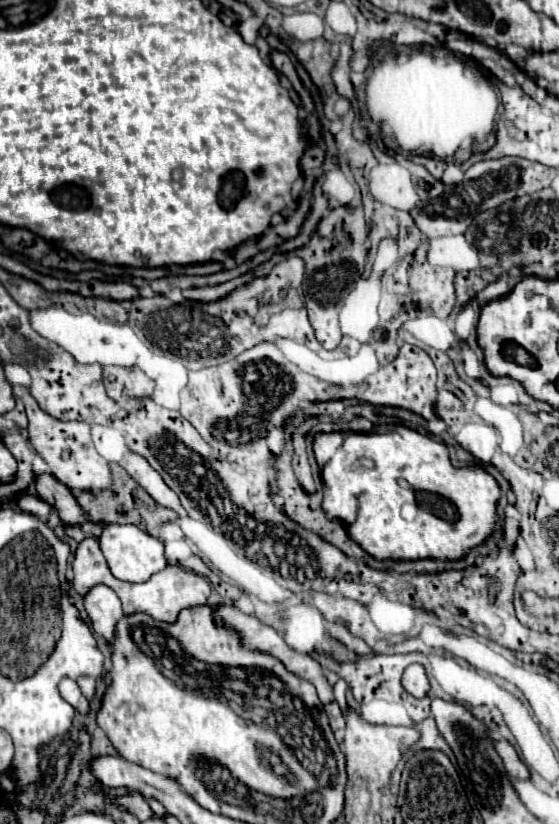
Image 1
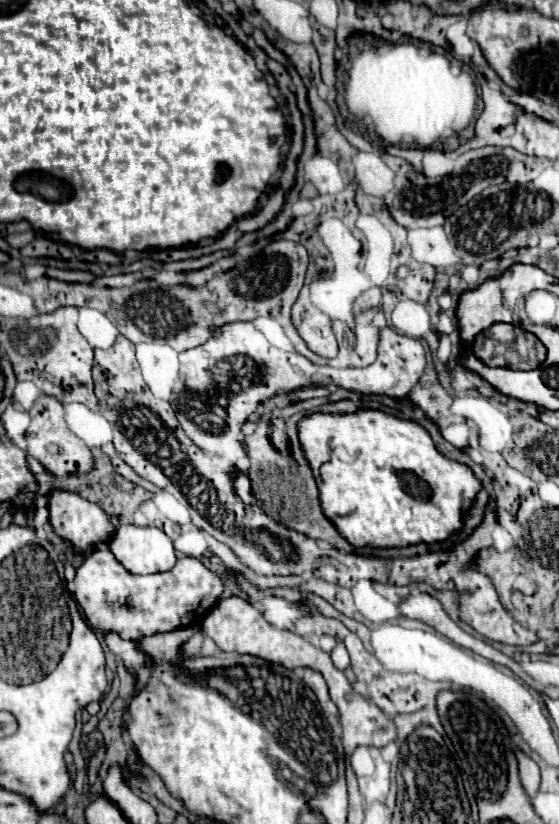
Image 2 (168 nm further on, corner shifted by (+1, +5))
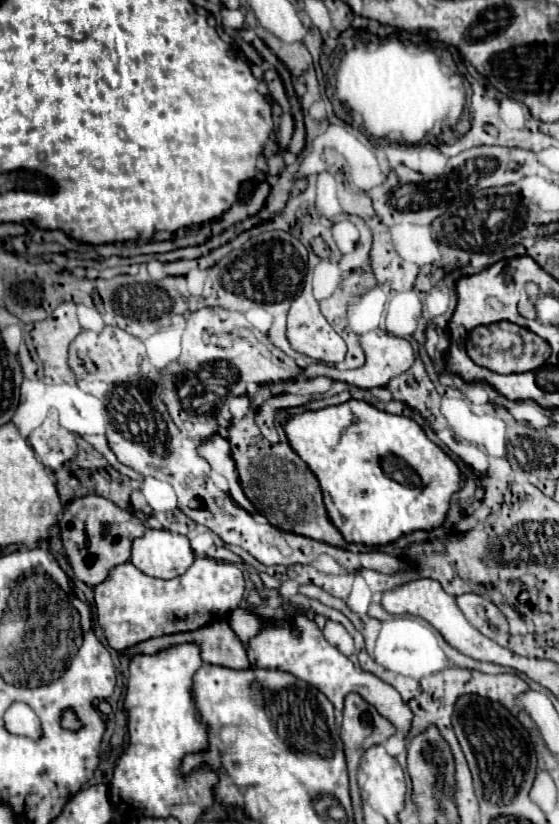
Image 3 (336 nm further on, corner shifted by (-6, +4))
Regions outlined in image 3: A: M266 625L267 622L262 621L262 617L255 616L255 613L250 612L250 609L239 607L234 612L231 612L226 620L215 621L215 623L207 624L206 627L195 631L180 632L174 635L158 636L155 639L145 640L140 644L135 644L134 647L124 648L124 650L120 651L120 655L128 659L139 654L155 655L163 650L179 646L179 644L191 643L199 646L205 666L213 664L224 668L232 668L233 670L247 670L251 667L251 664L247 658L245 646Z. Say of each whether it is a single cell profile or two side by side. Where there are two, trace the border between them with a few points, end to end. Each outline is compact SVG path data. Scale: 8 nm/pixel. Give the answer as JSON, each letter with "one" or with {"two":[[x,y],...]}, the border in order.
{"A":{"two":[[226,618],[230,628],[245,645]]}}

